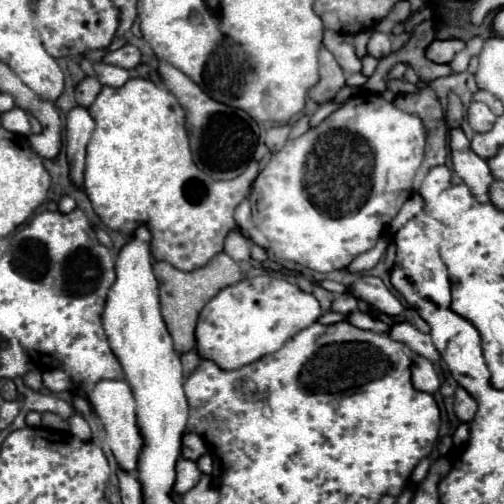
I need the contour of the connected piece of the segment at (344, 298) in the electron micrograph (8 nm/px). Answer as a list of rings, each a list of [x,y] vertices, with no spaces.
[[[352,294],[336,296],[334,302],[332,302],[332,306],[330,306],[332,312],[342,312],[342,314],[350,314],[350,312],[354,312],[356,308],[358,308],[358,304],[356,304],[356,298],[354,298]]]

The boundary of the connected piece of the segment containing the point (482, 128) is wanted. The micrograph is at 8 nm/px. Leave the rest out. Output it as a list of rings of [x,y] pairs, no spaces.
[[[472,102],[468,108],[468,124],[474,132],[488,132],[492,124],[496,122],[496,116],[490,112],[490,108],[482,102]]]

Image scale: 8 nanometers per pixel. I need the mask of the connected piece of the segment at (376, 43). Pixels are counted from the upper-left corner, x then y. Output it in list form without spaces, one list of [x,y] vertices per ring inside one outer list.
[[[374,32],[372,38],[370,38],[370,42],[368,42],[368,54],[374,56],[374,58],[384,58],[390,52],[392,52],[392,48],[390,48],[388,36],[382,34],[382,32]]]

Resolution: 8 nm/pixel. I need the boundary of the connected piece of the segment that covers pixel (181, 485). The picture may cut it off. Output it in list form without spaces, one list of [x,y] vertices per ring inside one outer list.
[[[180,458],[178,464],[176,464],[176,484],[174,484],[174,490],[178,494],[188,492],[190,488],[194,488],[198,484],[200,476],[202,476],[202,472],[196,470],[196,462]]]

